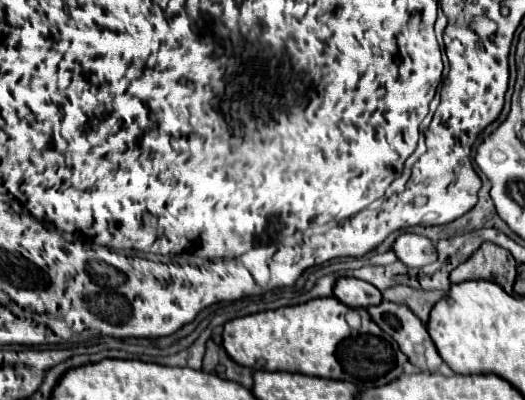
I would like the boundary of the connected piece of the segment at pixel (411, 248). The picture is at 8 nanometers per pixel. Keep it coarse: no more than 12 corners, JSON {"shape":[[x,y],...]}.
{"shape":[[415,233],[399,235],[391,249],[407,267],[437,259],[435,243]]}

